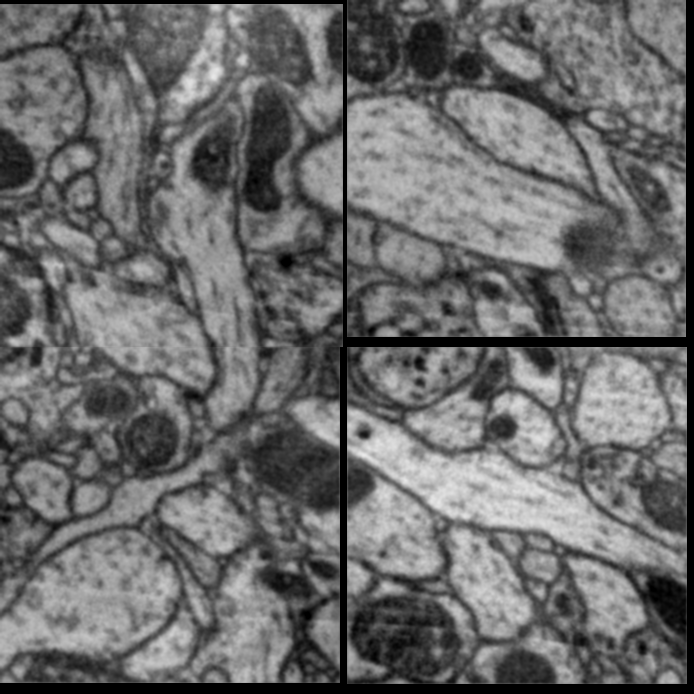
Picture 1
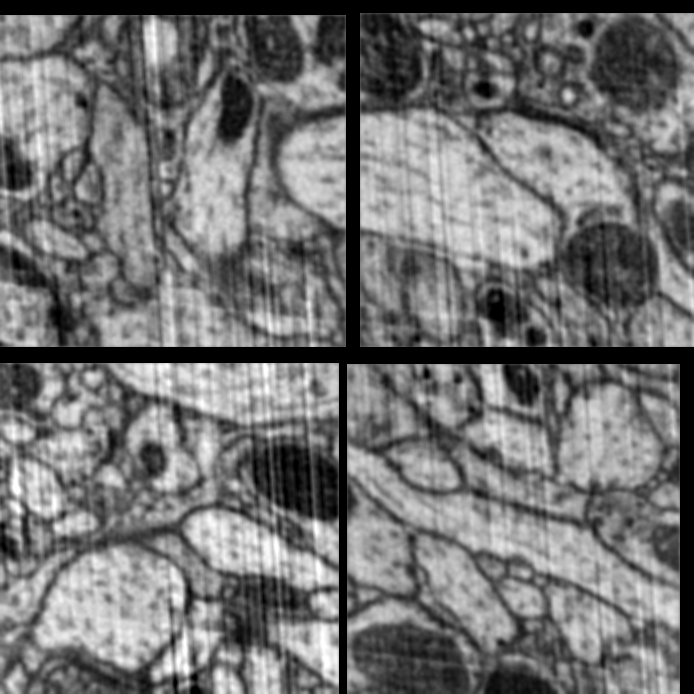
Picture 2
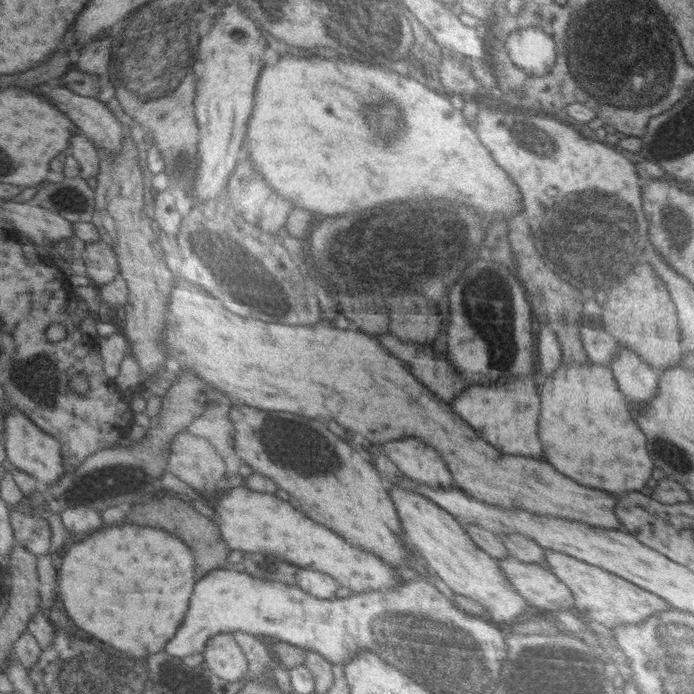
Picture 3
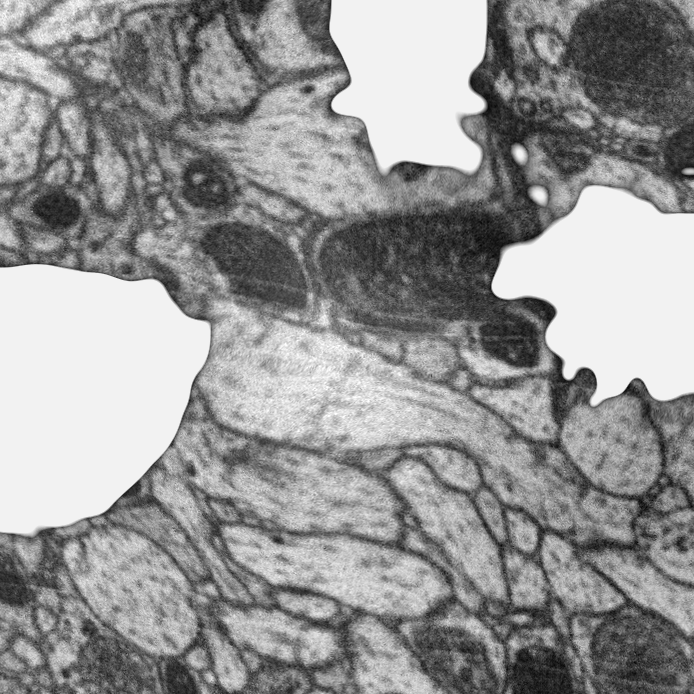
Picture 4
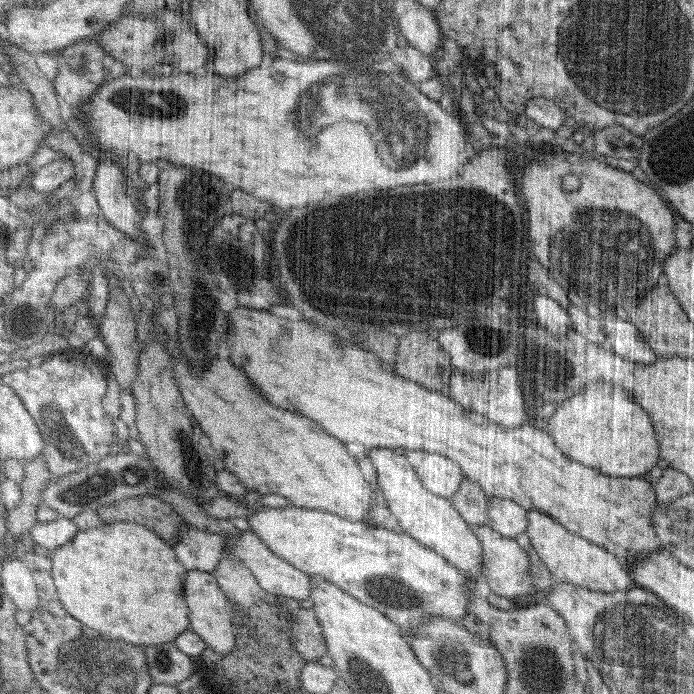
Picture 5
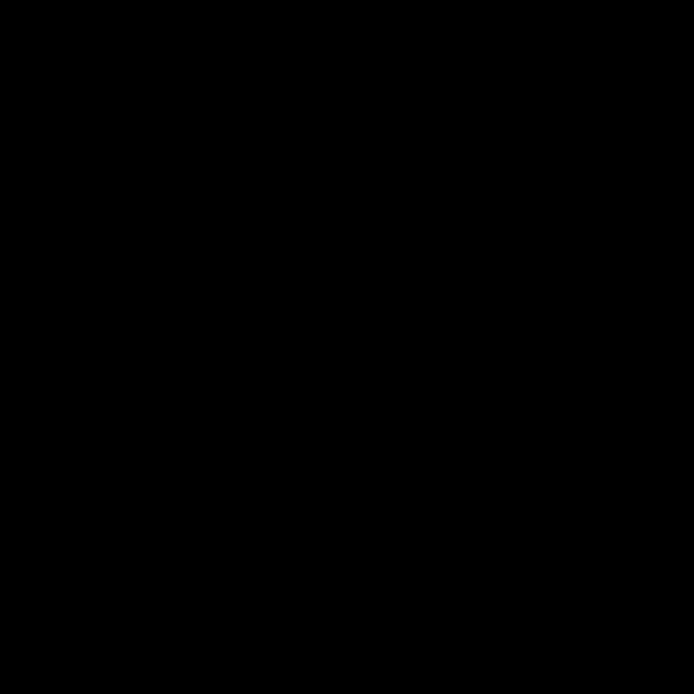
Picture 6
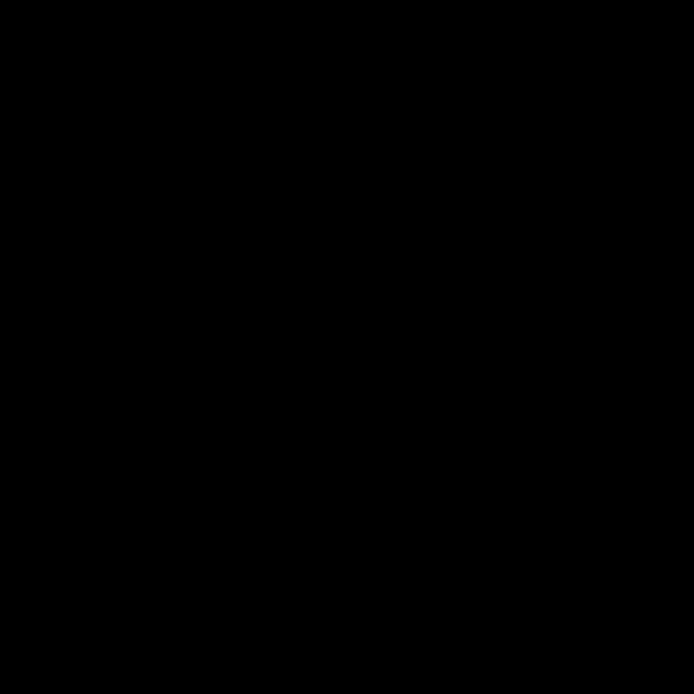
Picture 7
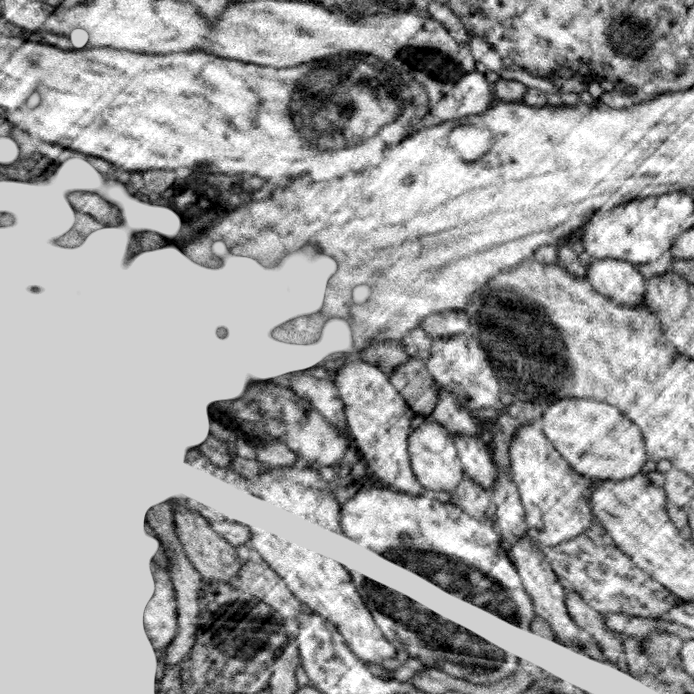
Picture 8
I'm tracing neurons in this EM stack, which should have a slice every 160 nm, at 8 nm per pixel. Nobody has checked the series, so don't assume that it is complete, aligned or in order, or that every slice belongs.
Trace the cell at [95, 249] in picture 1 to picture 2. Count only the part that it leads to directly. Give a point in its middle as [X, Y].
[45, 237]

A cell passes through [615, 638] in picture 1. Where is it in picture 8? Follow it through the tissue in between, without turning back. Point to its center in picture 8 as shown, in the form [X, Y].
[555, 497]

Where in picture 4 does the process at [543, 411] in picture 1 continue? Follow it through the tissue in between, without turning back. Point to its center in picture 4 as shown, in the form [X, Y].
[529, 406]

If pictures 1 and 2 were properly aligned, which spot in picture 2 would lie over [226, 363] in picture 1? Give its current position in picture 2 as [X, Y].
[237, 379]

